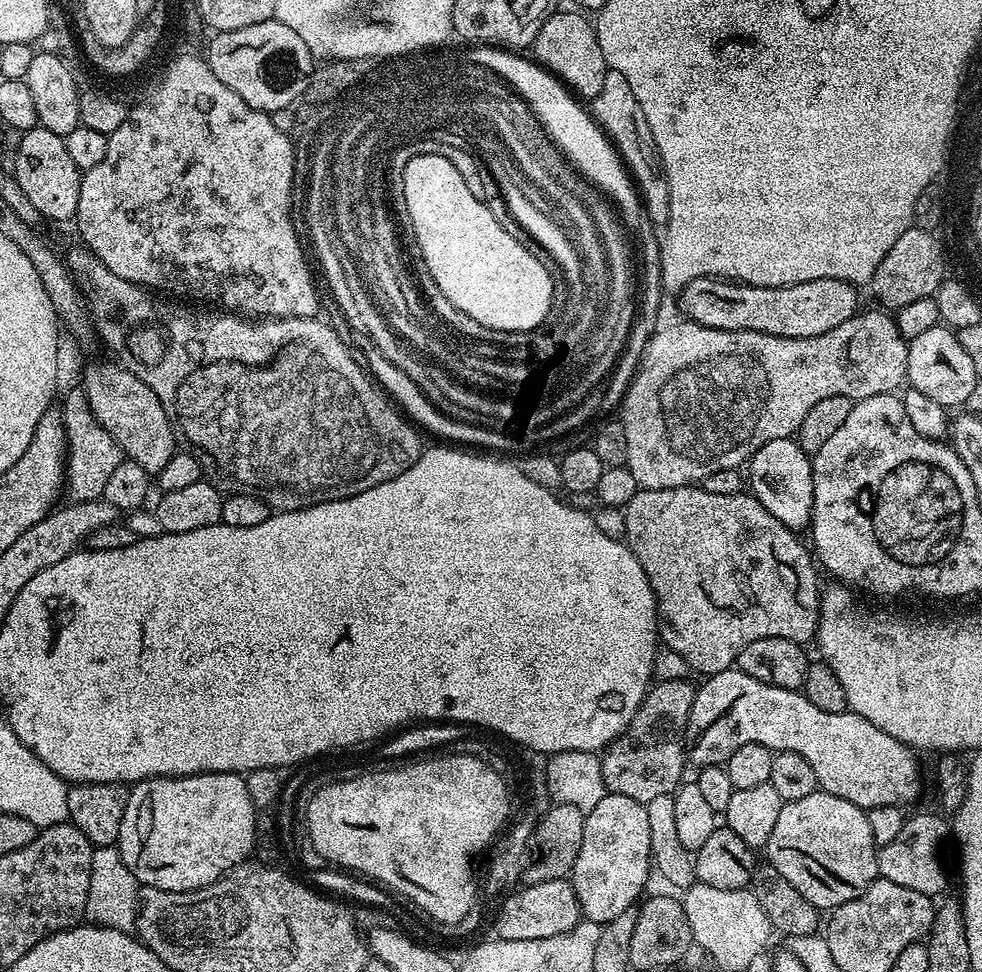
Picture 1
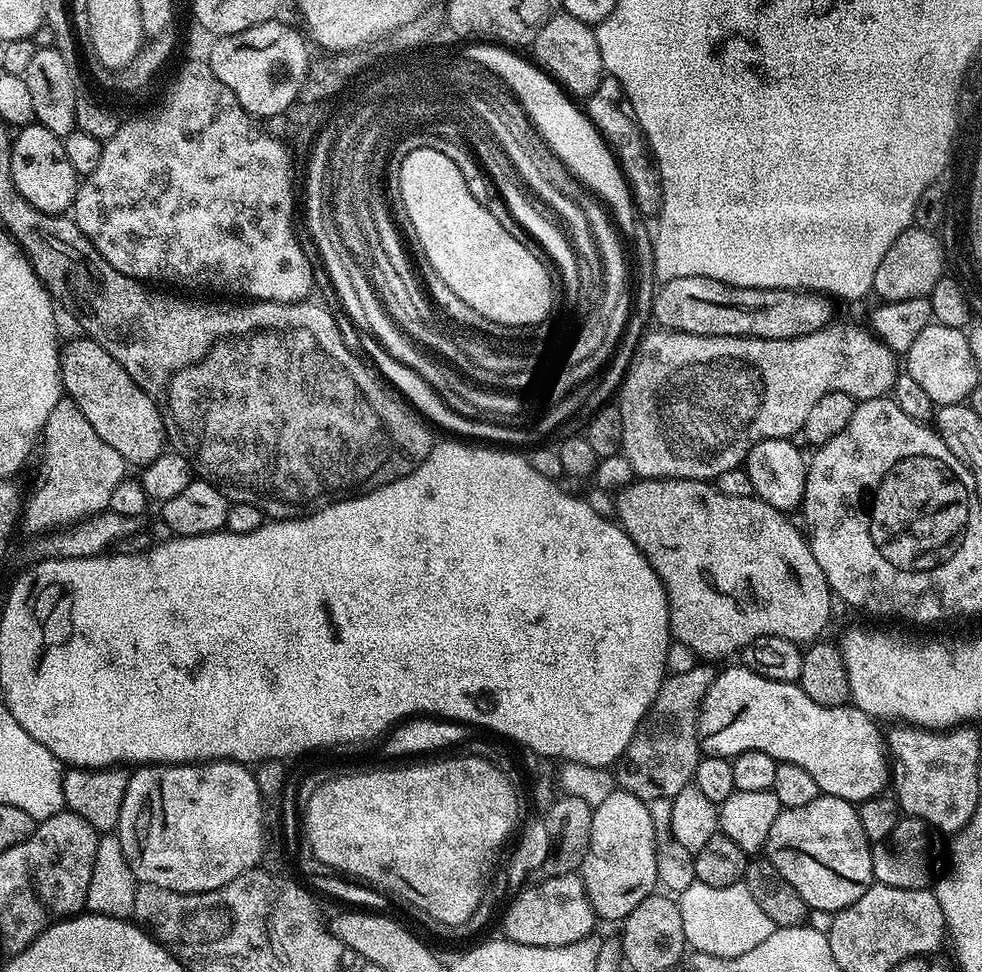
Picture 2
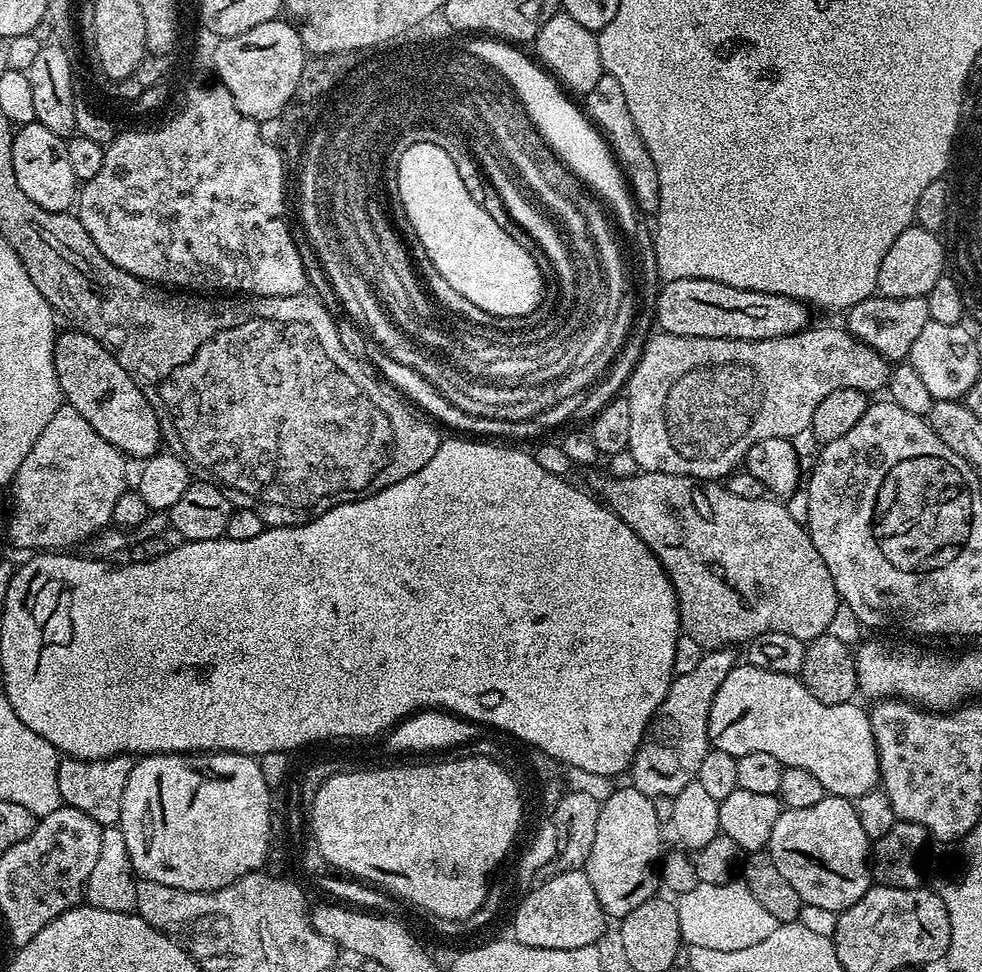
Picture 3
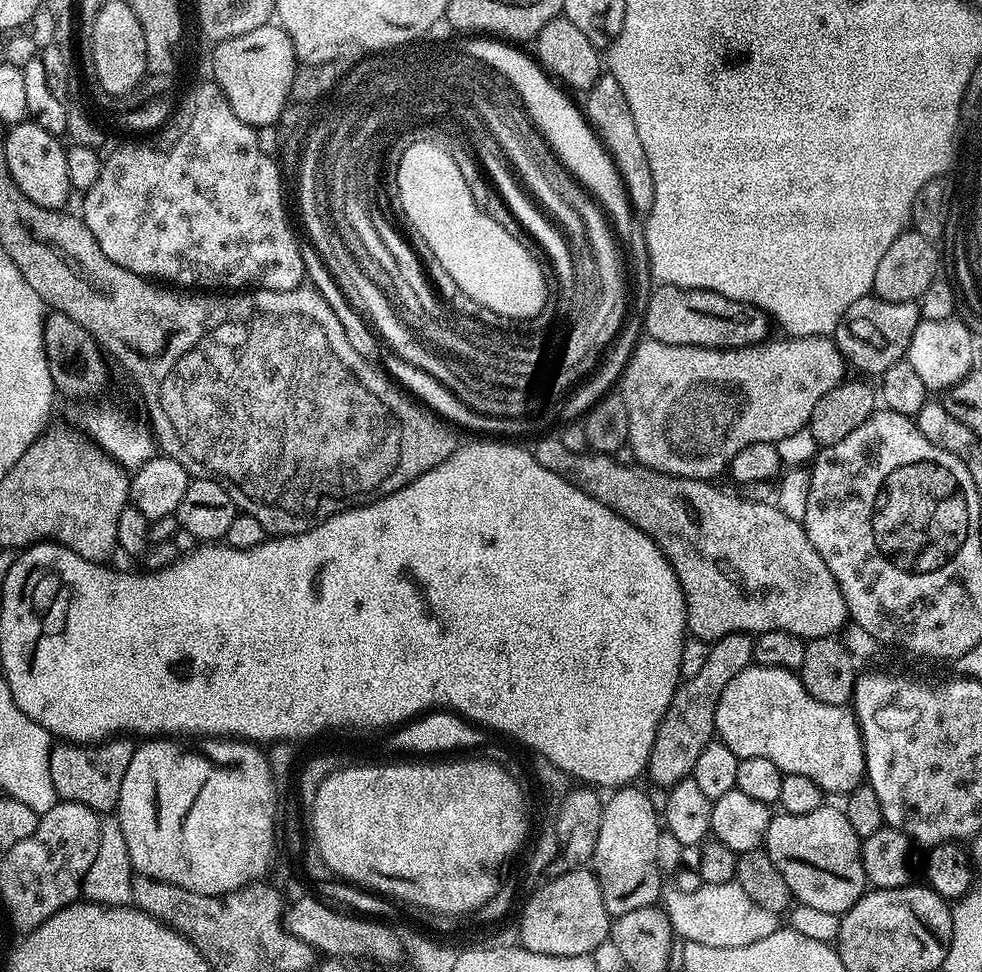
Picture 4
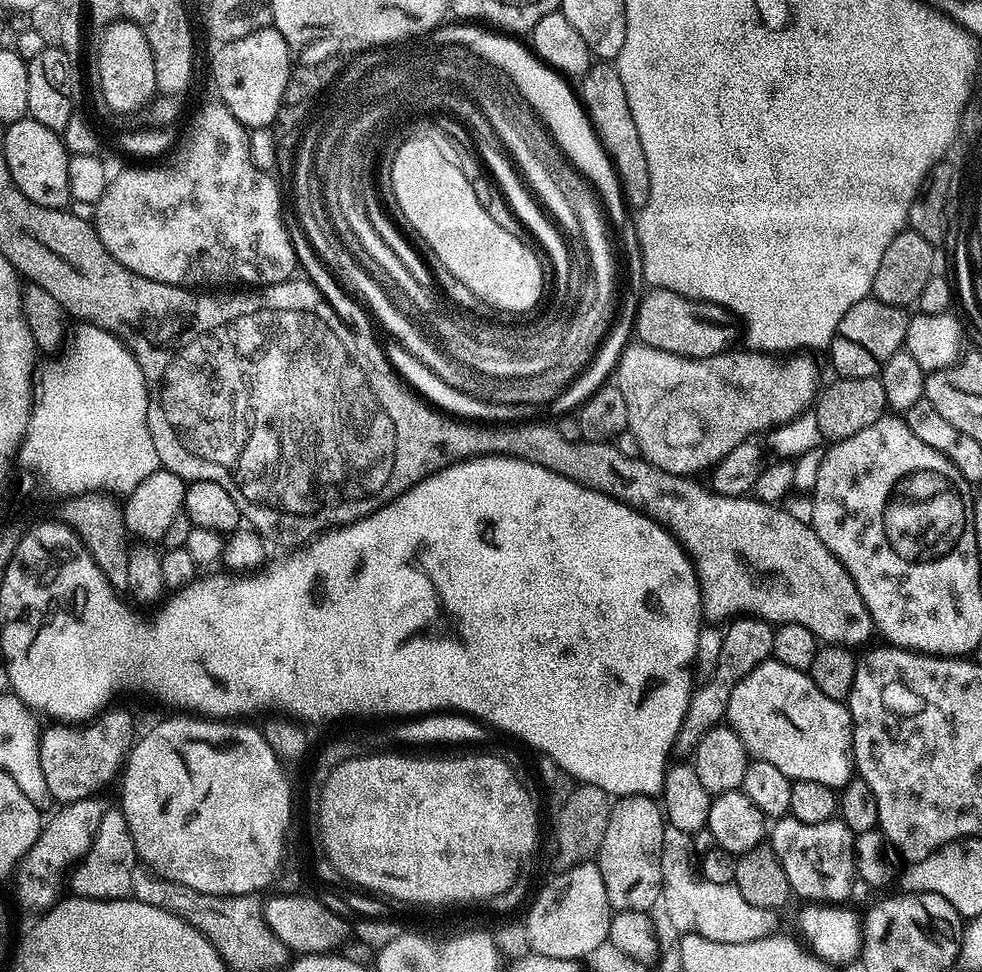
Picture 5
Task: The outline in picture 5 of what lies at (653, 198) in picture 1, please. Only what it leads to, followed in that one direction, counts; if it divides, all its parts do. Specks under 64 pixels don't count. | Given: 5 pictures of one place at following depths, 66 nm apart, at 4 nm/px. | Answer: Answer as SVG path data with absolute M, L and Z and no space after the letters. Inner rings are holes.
M593 63L579 84L580 103L588 113L588 120L601 146L606 149L616 167L625 201L633 209L639 210L650 198L650 165L646 162L646 150L642 150L642 138L638 138L638 126L634 126L634 114L630 114L630 102L626 102L626 89L622 86L622 78L615 63Z

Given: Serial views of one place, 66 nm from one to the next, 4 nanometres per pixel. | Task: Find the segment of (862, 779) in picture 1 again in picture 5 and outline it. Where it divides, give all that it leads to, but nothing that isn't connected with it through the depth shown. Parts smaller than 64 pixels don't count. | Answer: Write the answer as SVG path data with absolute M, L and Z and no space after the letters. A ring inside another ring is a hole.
M771 658L765 660L734 686L734 694L730 694L728 703L726 724L736 731L749 757L774 762L774 766L778 766L778 770L782 770L782 774L786 774L791 781L822 782L822 786L839 790L853 779L852 719L847 703L826 698L826 694L814 686L808 672L782 666L782 662Z

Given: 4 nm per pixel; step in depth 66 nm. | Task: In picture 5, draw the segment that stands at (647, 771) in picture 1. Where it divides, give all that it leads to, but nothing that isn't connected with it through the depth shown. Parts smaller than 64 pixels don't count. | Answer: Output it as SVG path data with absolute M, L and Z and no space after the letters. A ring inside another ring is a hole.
M736 618L723 629L723 634L722 651L718 654L718 666L714 666L714 674L707 682L696 684L692 689L692 701L688 704L688 712L676 735L674 748L677 753L695 753L702 737L727 717L730 694L734 694L734 686L742 682L742 678L750 674L750 670L757 668L772 655L774 628L766 620Z

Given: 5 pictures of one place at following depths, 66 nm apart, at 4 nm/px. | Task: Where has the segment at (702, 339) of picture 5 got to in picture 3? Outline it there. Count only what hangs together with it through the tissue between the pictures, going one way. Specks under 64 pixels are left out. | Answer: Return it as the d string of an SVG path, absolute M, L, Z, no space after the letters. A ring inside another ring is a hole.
M678 278L669 280L656 294L654 305L654 324L661 332L673 332L675 336L689 336L690 338L726 338L727 340L769 340L792 336L795 332L803 332L809 327L809 305L769 292L755 292L742 290L734 286L726 286L722 282L714 282L706 278Z

